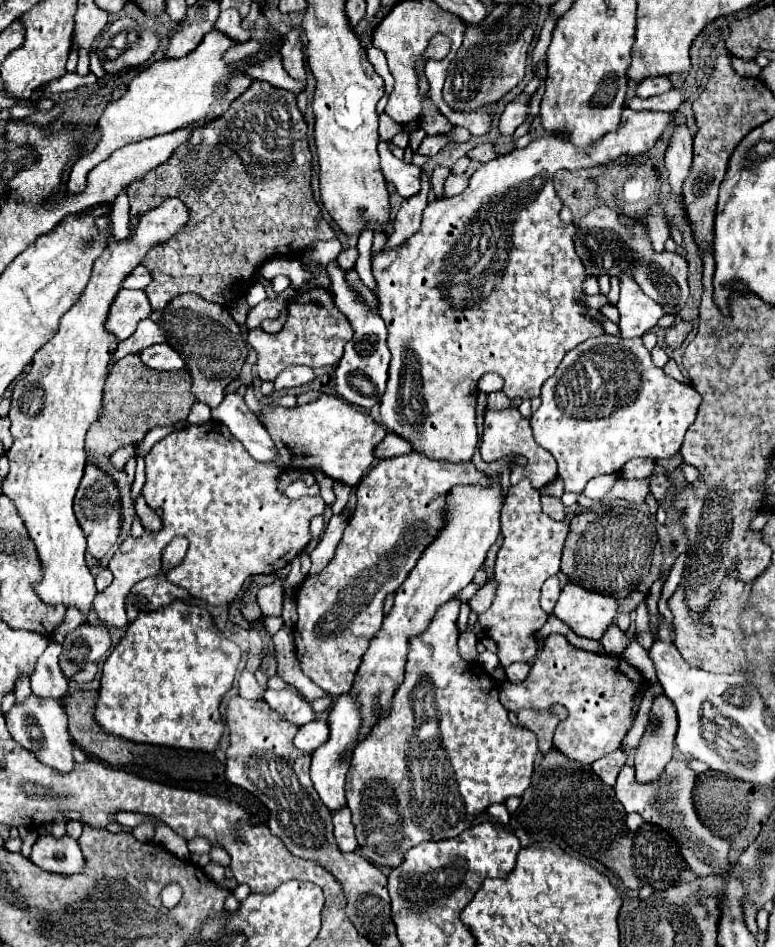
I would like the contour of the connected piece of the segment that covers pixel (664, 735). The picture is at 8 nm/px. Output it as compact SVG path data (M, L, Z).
M659 695L653 703L651 717L657 717L659 729L651 735L645 733L637 751L635 751L635 779L637 783L651 783L661 777L663 769L673 757L675 747L675 733L677 733L677 711L675 705L665 697Z

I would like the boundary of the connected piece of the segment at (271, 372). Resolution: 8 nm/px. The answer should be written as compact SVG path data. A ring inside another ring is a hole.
M317 287L313 291L297 289L287 303L287 321L281 331L267 333L263 327L251 329L247 343L257 351L257 373L263 381L273 381L277 371L299 363L311 369L331 369L343 355L343 345L353 337L349 317L335 305L329 289Z

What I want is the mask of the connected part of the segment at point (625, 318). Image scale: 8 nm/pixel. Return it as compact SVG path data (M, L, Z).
M621 275L621 295L617 301L617 309L621 315L619 329L621 337L631 339L631 337L641 337L645 331L653 329L657 321L667 315L667 311L649 299L629 275Z

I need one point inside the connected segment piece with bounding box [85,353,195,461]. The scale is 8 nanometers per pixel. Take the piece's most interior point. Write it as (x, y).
(137, 398)

